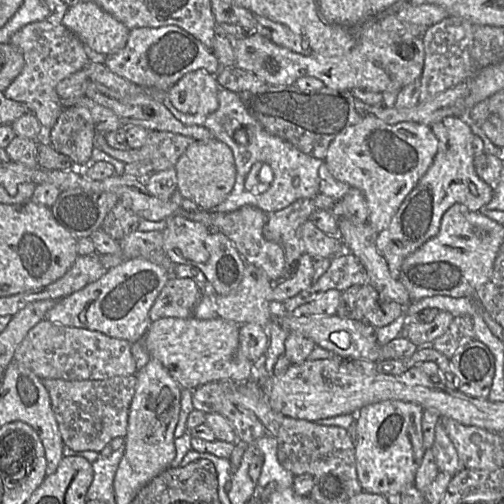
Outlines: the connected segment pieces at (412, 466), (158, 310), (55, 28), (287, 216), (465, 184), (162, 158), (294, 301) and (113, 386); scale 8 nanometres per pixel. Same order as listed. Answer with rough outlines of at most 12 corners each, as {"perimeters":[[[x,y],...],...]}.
{"perimeters":[[[420,405],[357,412],[362,490],[414,485],[425,452]],[[170,275],[151,321],[193,316],[202,294],[192,278]],[[61,23],[11,36],[20,74],[3,93],[46,132],[64,110],[56,91],[90,62]],[[299,199],[268,214],[264,237],[282,246],[287,276],[306,253],[300,228],[316,210]],[[471,122],[431,128],[437,154],[376,238],[392,278],[458,204],[486,210]],[[96,131],[94,147],[126,164],[149,160],[153,172],[176,166],[194,139],[150,131],[137,149],[110,147]],[[349,252],[334,256],[307,290],[276,302],[288,313],[328,290],[368,284],[362,262]],[[137,375],[42,380],[65,448],[125,437]]]}

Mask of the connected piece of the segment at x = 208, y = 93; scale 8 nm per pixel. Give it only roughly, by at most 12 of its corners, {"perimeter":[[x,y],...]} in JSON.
{"perimeter":[[186,73],[167,89],[172,105],[191,115],[219,107],[215,75]]}

